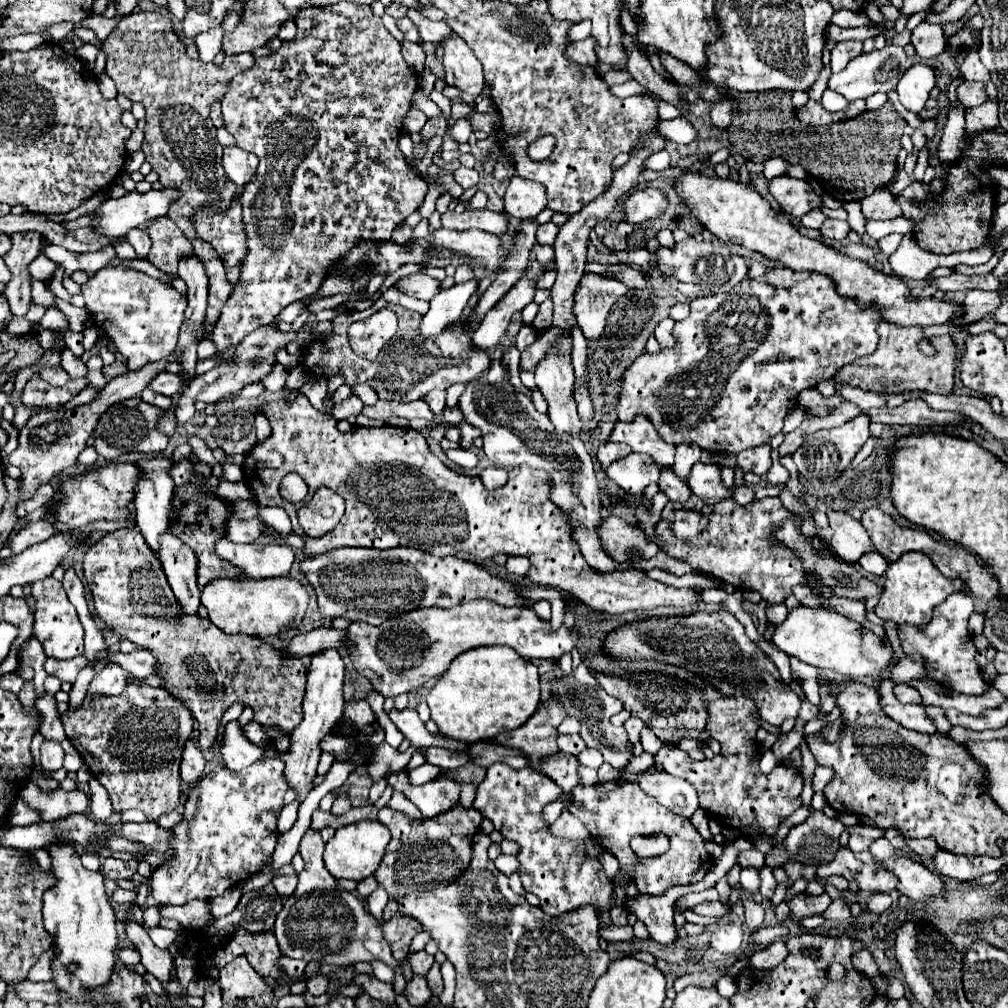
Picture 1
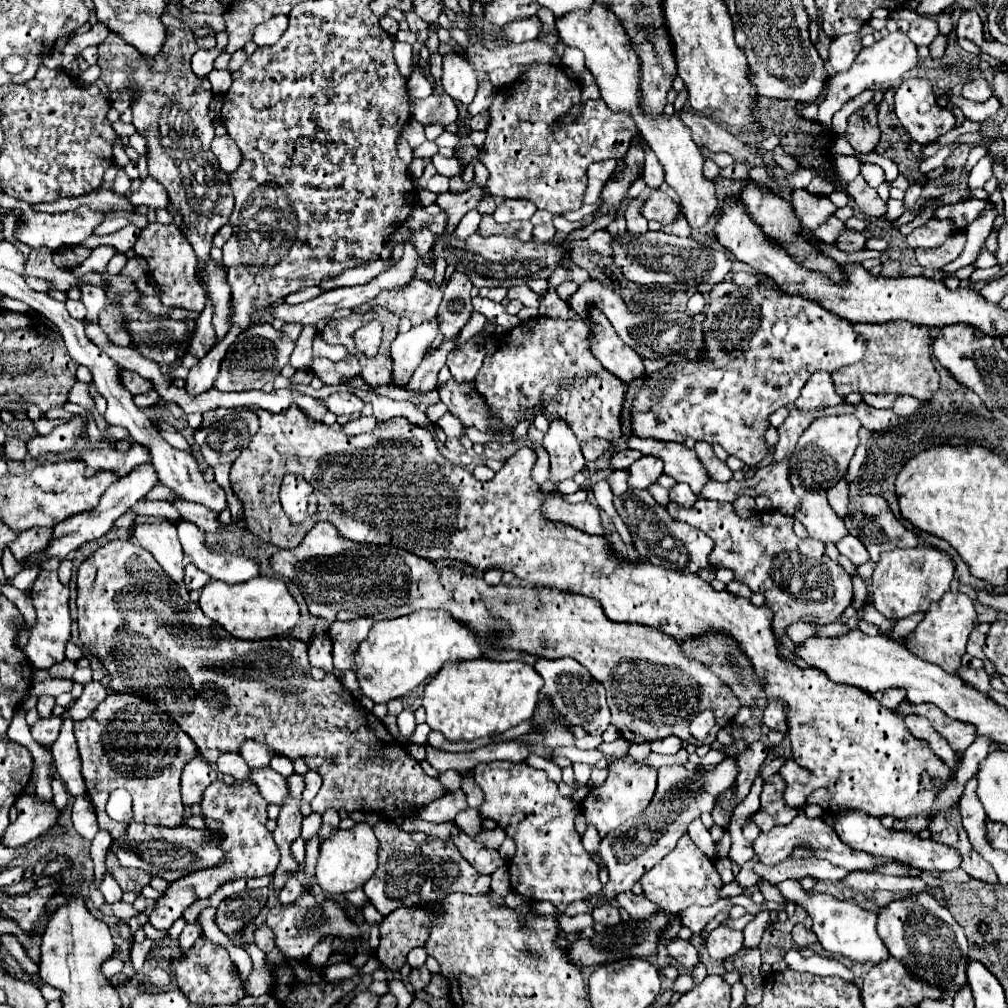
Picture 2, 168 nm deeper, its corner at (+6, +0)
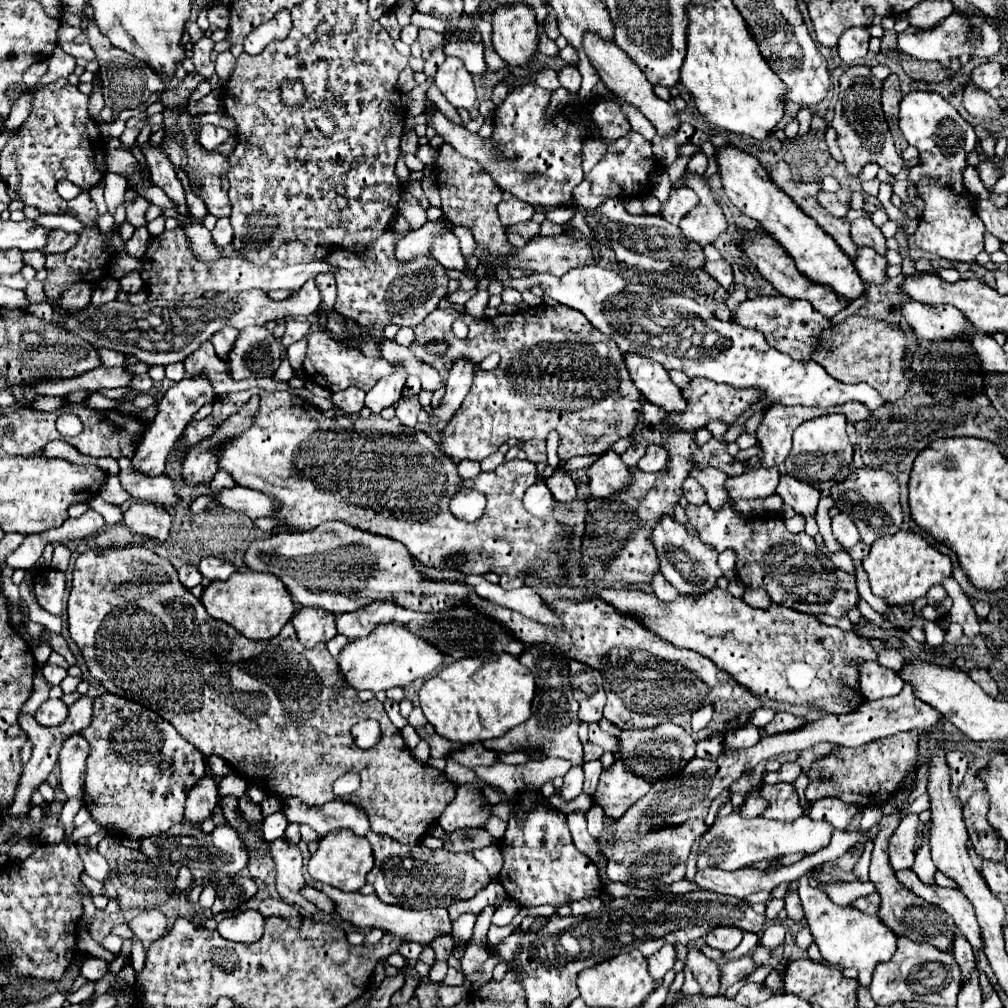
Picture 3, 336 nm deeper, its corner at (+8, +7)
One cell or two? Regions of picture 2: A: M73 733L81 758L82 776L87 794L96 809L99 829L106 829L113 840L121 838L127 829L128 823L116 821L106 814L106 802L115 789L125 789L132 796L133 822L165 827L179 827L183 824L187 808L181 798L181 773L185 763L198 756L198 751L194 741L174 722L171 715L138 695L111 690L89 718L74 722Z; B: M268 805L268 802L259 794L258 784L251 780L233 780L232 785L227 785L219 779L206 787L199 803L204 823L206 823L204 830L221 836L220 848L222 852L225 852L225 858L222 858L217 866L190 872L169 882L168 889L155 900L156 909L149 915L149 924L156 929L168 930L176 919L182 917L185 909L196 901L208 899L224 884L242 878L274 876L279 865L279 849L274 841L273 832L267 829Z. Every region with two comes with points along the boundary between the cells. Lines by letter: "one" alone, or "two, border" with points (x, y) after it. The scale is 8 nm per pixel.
A: one
B: one

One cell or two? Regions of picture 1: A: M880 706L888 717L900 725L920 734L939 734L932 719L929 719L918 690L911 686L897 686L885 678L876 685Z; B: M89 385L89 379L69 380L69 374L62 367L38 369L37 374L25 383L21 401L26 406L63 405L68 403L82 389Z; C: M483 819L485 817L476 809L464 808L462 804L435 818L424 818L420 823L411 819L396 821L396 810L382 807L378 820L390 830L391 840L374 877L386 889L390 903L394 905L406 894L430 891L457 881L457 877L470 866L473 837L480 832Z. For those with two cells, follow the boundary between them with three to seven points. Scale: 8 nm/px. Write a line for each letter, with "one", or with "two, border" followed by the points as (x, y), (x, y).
A: two, border (894, 685), (892, 693), (901, 702), (917, 703), (919, 705)
B: two, border (37, 374), (53, 386), (62, 386), (69, 381)
C: one

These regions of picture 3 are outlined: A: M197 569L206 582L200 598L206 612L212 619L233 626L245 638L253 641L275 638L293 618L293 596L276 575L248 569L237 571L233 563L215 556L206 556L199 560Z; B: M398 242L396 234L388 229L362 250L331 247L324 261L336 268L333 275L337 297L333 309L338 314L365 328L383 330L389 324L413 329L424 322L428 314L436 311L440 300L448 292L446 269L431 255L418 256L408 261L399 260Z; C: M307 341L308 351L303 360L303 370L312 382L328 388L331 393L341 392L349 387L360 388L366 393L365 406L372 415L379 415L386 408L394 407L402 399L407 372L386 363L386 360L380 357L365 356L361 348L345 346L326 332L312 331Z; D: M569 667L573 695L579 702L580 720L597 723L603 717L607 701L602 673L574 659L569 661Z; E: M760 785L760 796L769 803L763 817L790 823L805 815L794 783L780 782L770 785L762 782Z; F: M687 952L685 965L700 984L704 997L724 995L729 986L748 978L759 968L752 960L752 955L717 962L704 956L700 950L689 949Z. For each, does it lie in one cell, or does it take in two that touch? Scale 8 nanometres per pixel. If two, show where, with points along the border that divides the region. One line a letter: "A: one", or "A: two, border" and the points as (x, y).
A: two, border (236, 571), (226, 579), (215, 579), (206, 582)
B: one
C: two, border (397, 369), (391, 374), (383, 376), (367, 393)
D: one
E: one
F: two, border (721, 962), (719, 967), (719, 994)

